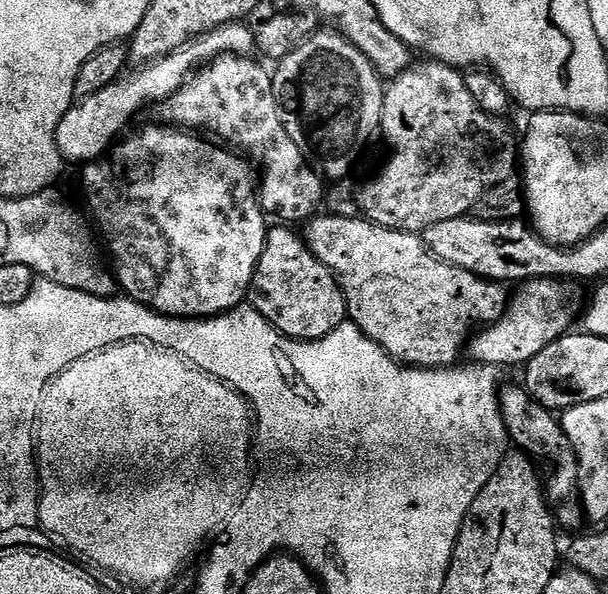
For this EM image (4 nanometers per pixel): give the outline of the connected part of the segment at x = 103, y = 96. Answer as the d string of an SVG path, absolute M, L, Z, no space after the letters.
M239 20L227 22L216 30L210 30L208 34L202 34L193 42L186 42L172 54L164 54L154 62L140 65L132 74L124 73L113 84L93 92L93 96L79 98L71 105L69 112L65 112L61 124L57 124L55 129L55 144L61 152L64 163L91 162L103 152L105 154L124 133L122 130L130 124L131 117L142 106L149 102L158 104L173 96L173 92L181 89L196 70L206 66L217 56L222 54L247 56L254 50L255 41L251 35L251 27Z

